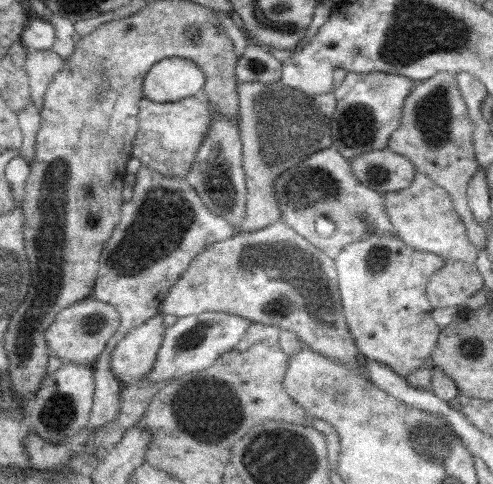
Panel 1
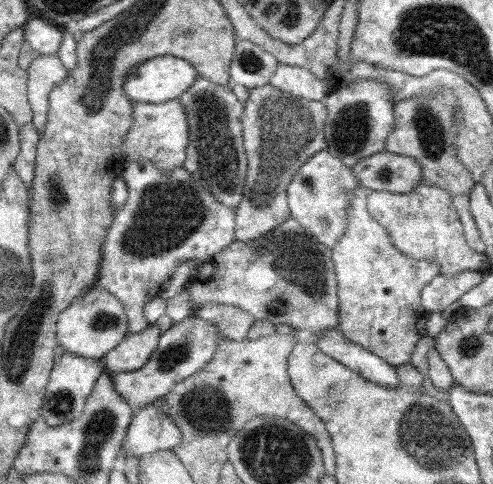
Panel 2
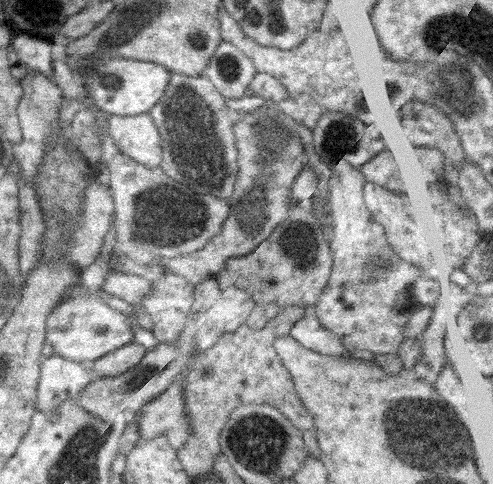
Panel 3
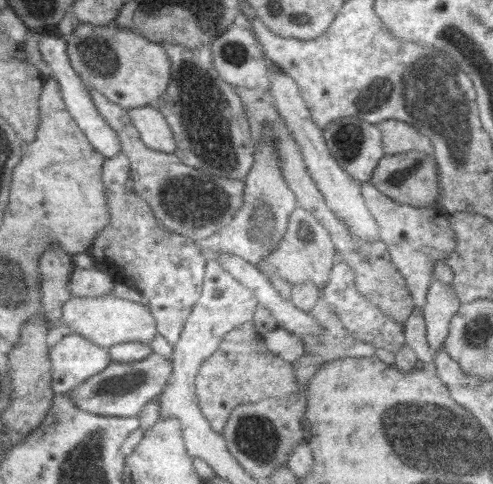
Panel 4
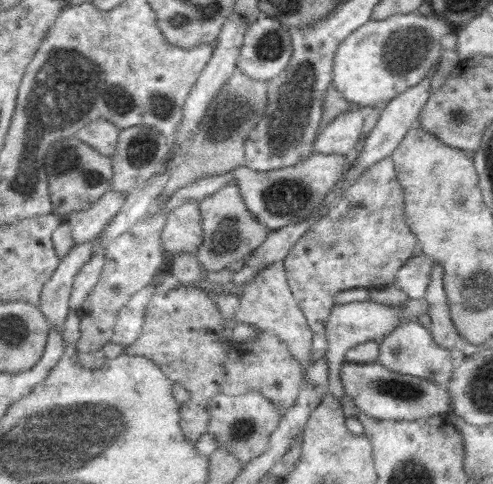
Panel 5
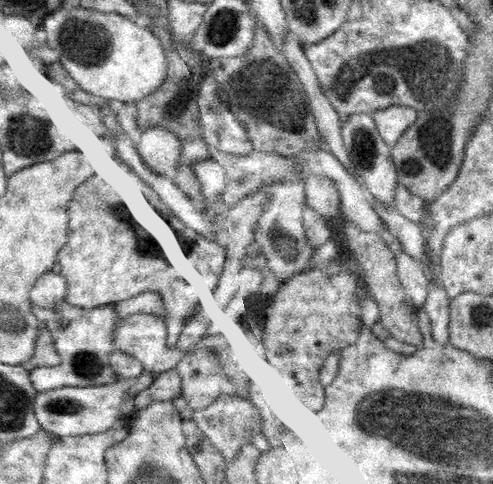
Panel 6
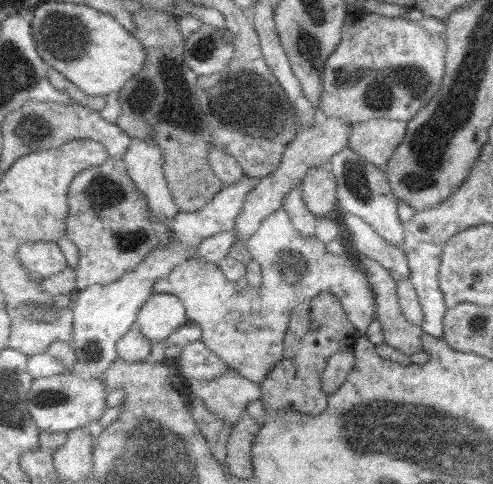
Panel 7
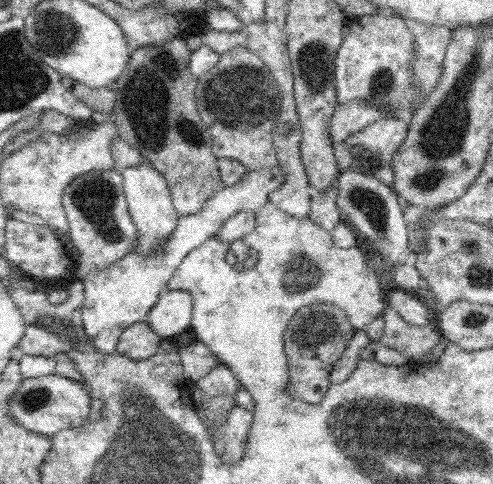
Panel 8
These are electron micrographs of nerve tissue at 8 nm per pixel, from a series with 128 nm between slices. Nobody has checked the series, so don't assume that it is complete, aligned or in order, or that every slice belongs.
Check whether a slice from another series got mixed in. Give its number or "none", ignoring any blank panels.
none

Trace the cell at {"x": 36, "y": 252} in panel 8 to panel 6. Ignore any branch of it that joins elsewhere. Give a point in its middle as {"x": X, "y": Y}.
{"x": 50, "y": 288}

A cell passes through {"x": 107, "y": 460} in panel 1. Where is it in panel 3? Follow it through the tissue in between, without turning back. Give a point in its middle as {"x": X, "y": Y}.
{"x": 166, "y": 415}

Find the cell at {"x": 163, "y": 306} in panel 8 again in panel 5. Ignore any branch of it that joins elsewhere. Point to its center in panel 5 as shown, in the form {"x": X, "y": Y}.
{"x": 349, "y": 325}

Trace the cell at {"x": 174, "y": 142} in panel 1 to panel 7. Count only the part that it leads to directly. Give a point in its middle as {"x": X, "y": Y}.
{"x": 144, "y": 160}

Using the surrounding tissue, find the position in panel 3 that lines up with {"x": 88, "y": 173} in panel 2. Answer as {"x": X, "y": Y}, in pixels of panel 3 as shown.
{"x": 77, "y": 182}

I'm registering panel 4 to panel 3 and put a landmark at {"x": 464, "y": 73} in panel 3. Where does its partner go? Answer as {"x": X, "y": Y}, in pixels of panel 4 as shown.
{"x": 447, "y": 83}

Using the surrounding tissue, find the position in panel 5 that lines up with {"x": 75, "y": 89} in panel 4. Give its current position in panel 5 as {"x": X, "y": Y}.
{"x": 417, "y": 89}

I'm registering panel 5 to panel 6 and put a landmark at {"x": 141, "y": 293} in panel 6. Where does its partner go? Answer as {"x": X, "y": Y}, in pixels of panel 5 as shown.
{"x": 345, "y": 279}

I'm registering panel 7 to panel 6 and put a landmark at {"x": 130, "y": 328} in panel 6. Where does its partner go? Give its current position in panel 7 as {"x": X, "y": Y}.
{"x": 137, "y": 313}

